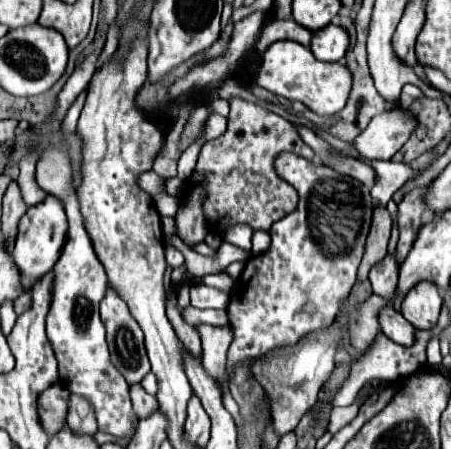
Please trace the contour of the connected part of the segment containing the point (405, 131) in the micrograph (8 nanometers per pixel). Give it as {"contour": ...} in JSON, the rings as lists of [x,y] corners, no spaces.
{"contour":[[[385,111],[351,143],[363,161],[389,161],[413,133],[415,121],[407,111]]]}

